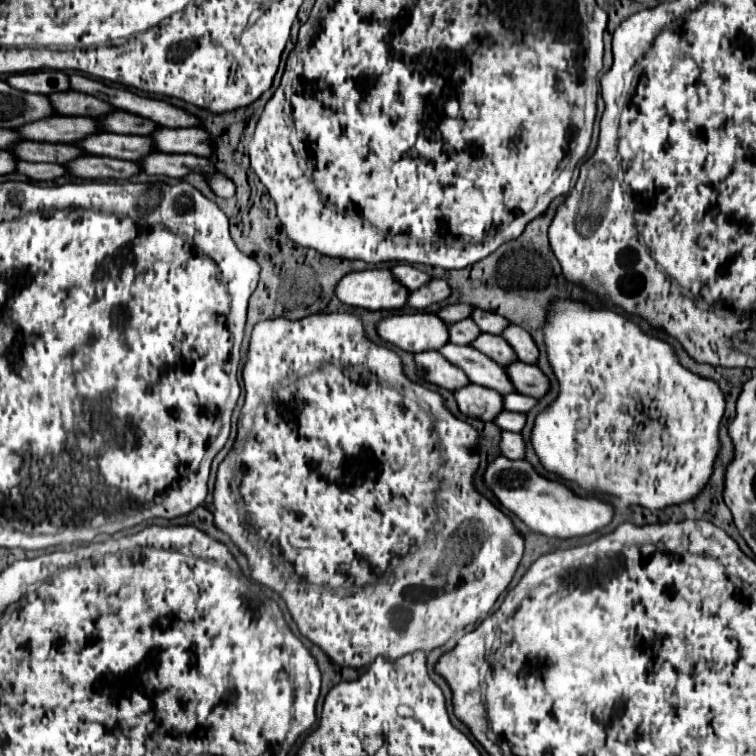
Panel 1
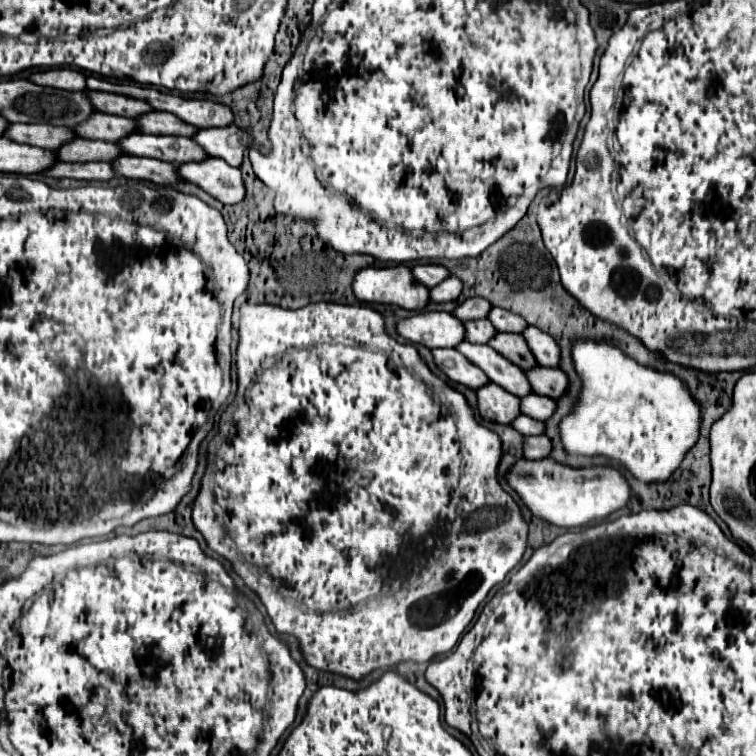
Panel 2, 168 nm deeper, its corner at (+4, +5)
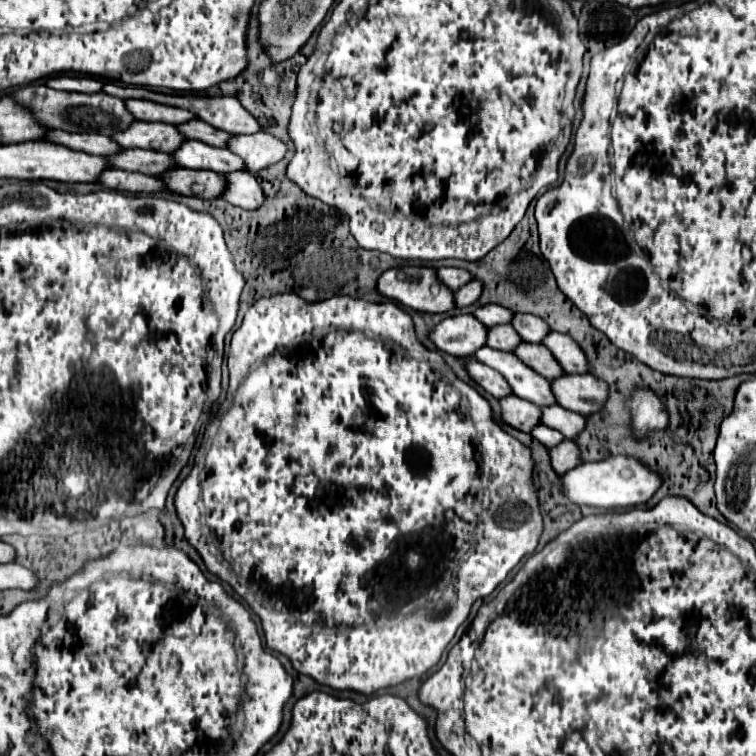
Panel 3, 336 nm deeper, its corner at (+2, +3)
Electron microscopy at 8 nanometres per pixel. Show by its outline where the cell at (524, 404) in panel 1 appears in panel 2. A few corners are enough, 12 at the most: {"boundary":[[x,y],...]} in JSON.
{"boundary":[[530,393],[520,399],[520,411],[538,421],[554,413],[556,403]]}

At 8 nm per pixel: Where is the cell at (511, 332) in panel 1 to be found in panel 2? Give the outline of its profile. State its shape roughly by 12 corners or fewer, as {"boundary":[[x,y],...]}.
{"boundary":[[526,327],[522,337],[538,365],[558,365],[560,351],[548,333]]}

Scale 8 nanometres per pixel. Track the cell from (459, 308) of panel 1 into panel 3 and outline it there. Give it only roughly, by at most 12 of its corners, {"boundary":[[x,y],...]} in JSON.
{"boundary":[[484,305],[474,315],[486,327],[512,323],[514,311]]}

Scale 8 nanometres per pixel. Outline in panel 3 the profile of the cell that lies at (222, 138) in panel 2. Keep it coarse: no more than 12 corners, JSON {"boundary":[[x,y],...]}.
{"boundary":[[270,133],[238,135],[230,151],[256,173],[284,159],[288,147]]}

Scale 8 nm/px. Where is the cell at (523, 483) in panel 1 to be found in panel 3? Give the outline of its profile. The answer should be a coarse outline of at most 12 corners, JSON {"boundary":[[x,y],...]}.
{"boundary":[[614,455],[562,475],[578,505],[646,503],[662,477],[636,457]]}

